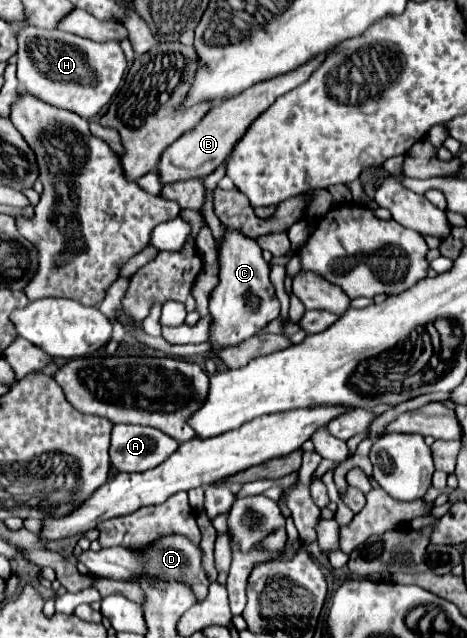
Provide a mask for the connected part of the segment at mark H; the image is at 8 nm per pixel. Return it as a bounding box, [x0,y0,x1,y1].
[17,26,127,118]

